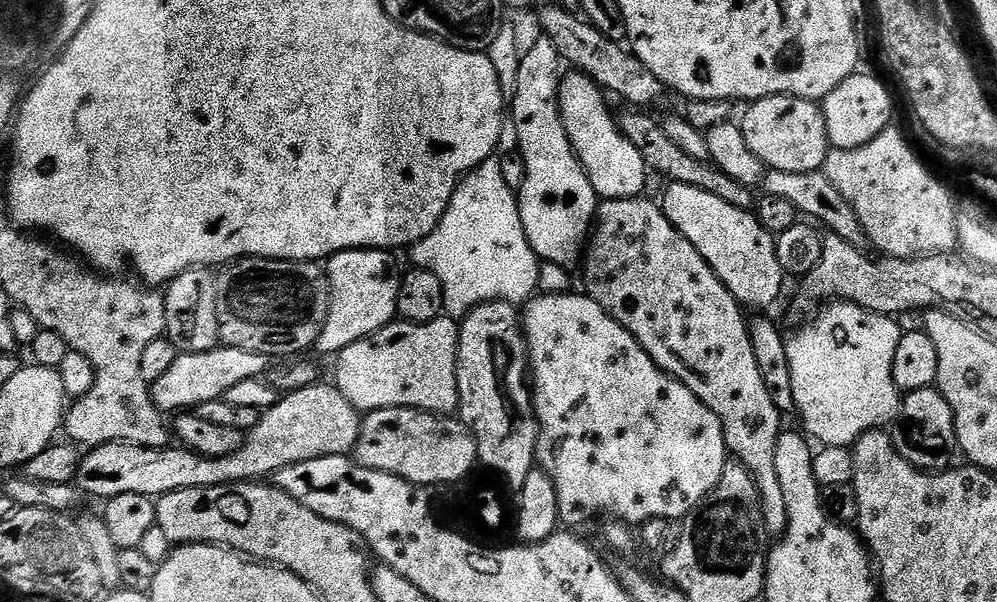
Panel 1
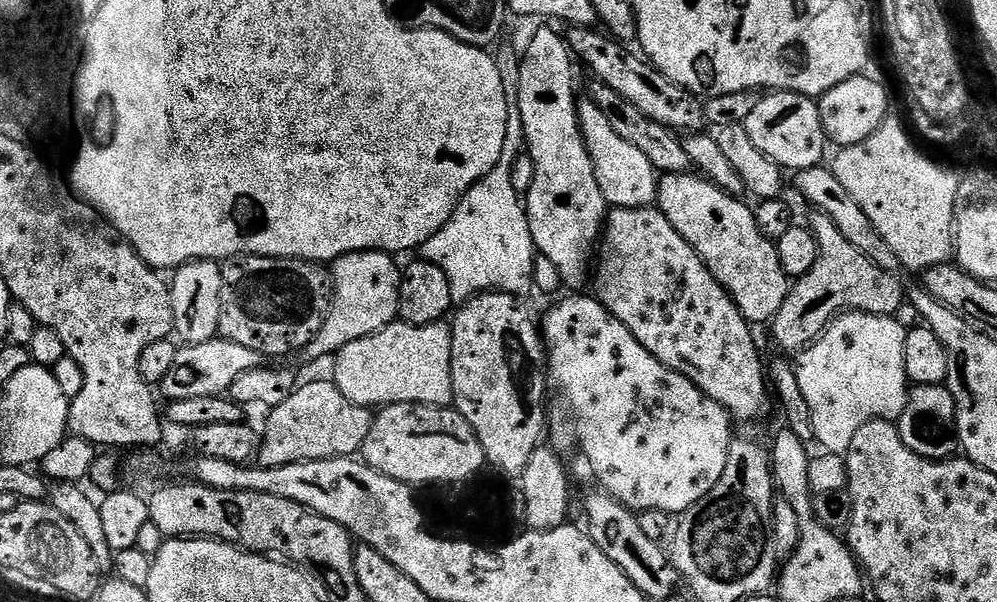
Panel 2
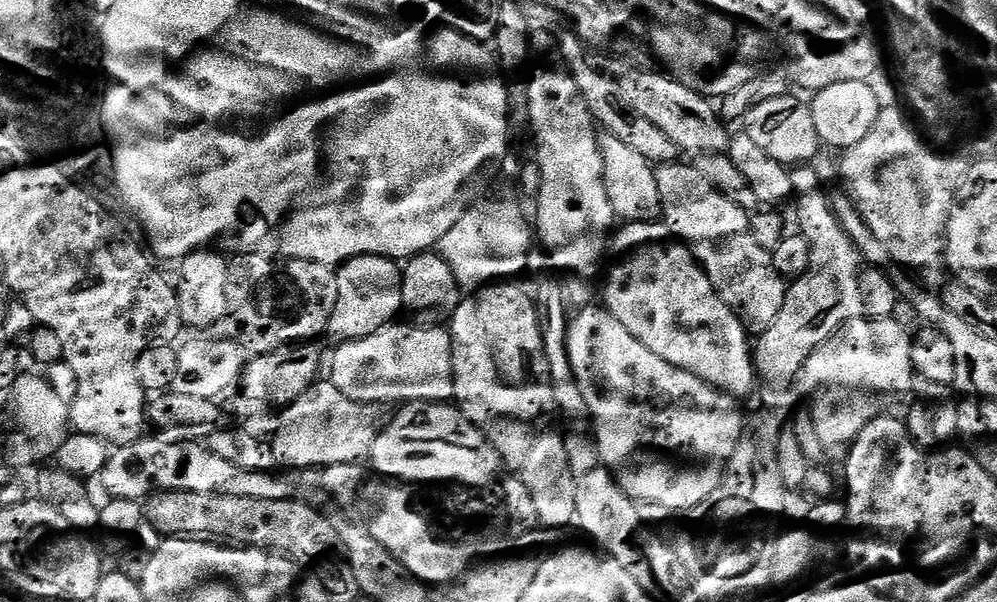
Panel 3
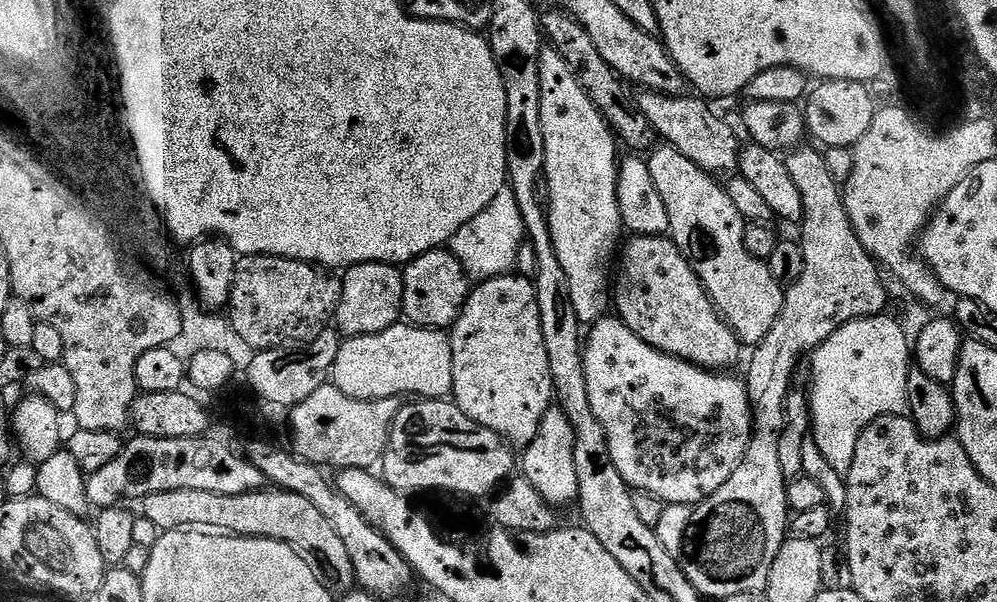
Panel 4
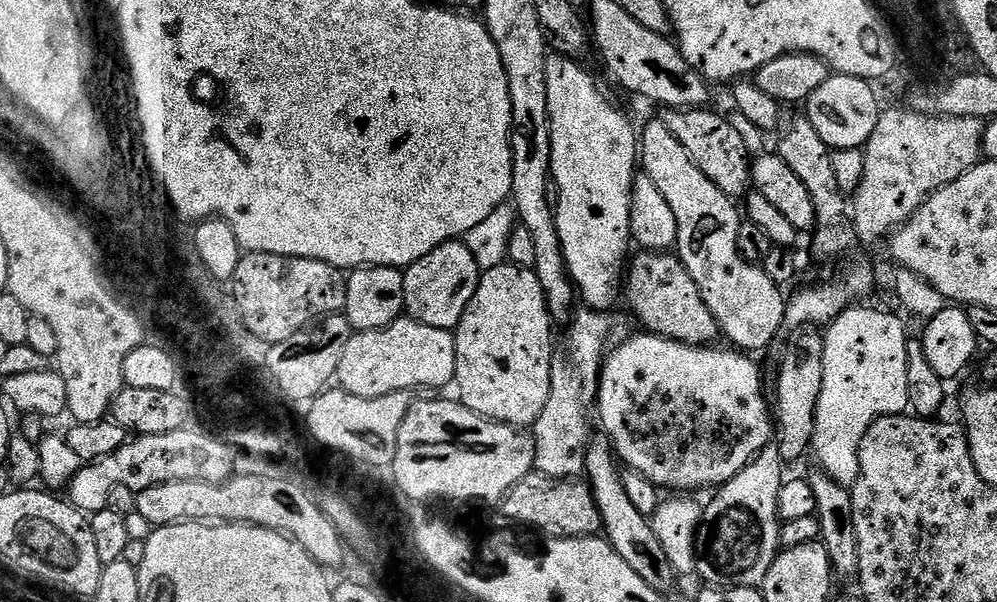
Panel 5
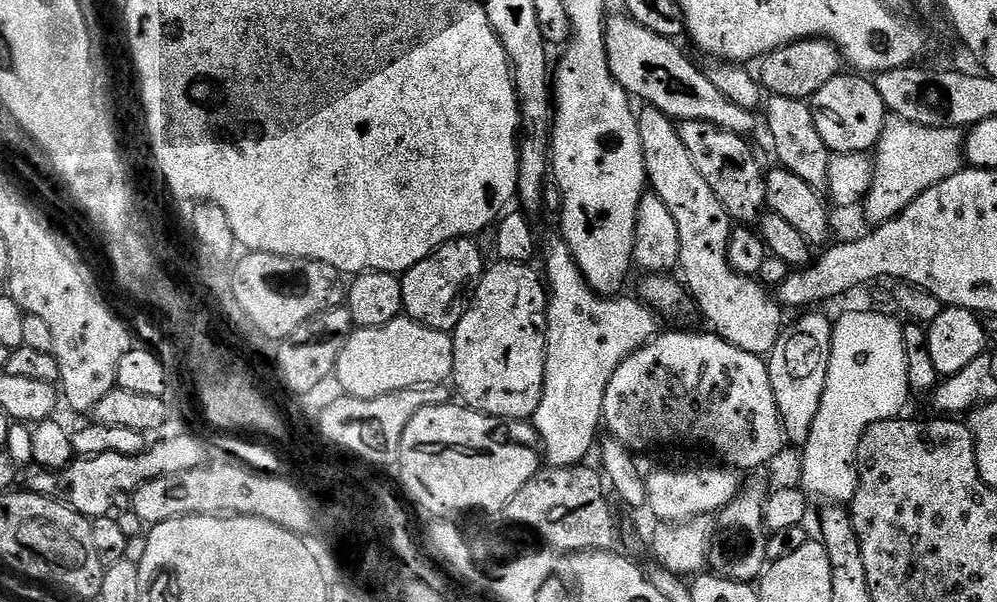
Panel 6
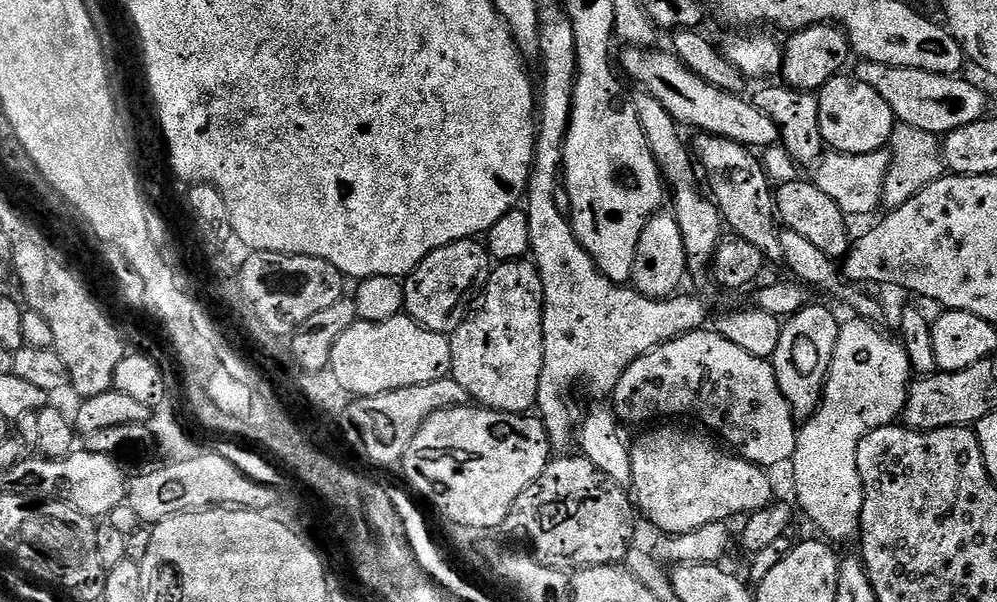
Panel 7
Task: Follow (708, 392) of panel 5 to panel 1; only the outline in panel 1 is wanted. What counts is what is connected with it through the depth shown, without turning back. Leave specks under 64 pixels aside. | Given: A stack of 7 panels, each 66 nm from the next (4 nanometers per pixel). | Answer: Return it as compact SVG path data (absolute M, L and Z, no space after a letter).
M537 294L523 305L522 327L524 329L524 341L528 344L528 363L530 365L530 391L532 405L536 408L536 421L540 424L540 437L536 443L536 462L543 472L554 482L558 494L558 514L560 524L564 526L576 526L584 520L584 512L592 516L595 512L605 512L608 518L624 521L629 526L644 524L647 520L679 521L688 515L688 511L696 506L722 478L725 460L729 459L728 447L724 444L724 431L718 414L714 414L699 398L693 394L682 382L678 382L673 376L661 370L642 350L640 343L626 331L608 312L598 306L586 294L550 294L545 296Z

